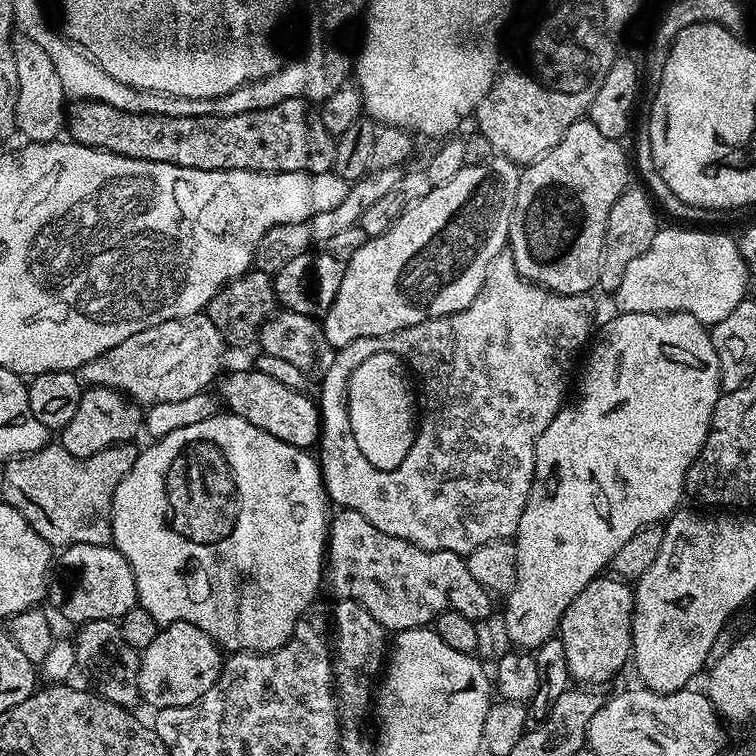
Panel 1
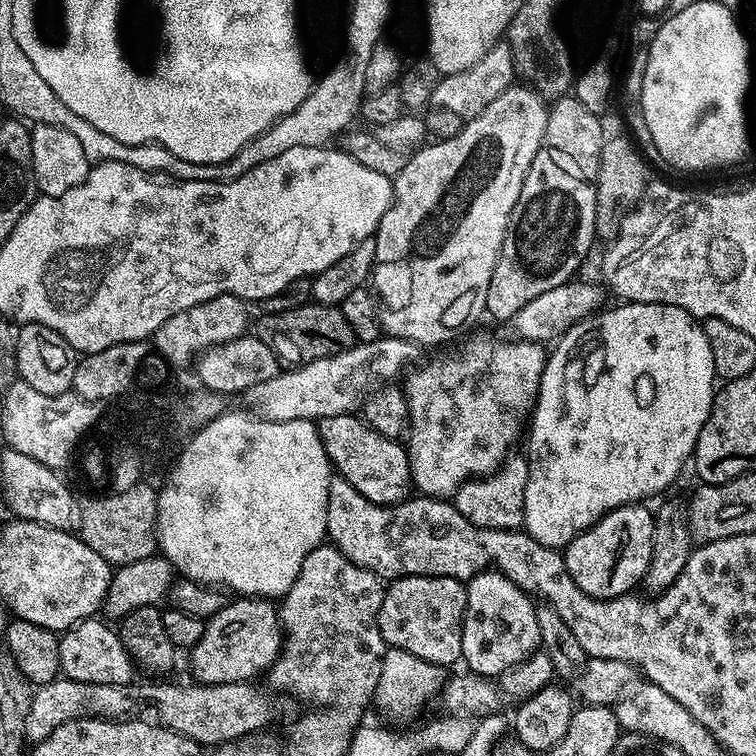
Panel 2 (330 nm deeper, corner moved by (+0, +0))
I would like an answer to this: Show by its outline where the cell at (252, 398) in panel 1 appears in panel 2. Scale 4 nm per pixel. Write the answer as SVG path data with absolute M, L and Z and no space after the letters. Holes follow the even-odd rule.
M359 415L326 416L319 421L320 437L332 467L348 480L358 494L375 504L403 504L413 495L408 450L403 443L371 428Z

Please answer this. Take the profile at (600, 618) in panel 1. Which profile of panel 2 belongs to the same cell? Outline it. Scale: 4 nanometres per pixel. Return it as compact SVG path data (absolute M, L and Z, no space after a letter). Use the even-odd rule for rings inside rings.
M643 503L638 504L627 504L621 508L615 508L613 512L606 513L600 521L598 521L594 526L590 526L585 532L579 532L571 542L569 542L563 549L564 561L566 562L566 570L570 570L570 578L574 578L574 582L578 582L578 586L586 594L590 594L594 598L599 600L613 600L619 596L627 596L633 591L632 588L635 584L639 585L646 573L648 573L648 567L650 566L650 558L652 557L652 539L656 533L656 516L654 512L648 509Z

